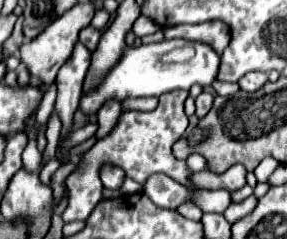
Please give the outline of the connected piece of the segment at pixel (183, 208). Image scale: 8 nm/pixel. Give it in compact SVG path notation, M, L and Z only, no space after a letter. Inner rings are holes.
M191 202L182 204L177 208L177 211L183 217L195 221L200 221L203 215L203 212L195 204Z

